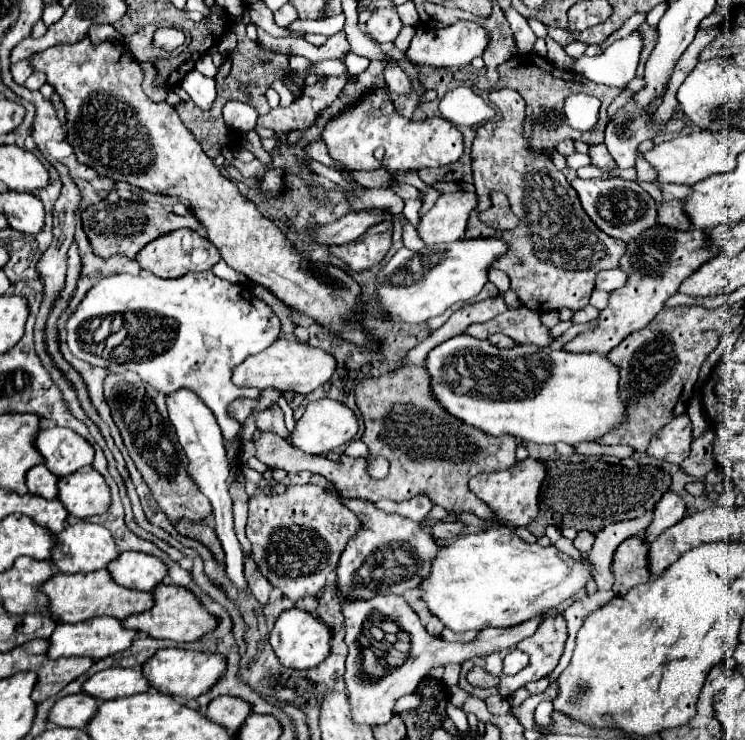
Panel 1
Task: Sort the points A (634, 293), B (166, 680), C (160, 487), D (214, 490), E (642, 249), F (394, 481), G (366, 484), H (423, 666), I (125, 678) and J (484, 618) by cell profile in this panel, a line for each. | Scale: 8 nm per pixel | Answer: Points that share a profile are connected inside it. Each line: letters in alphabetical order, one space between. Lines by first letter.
A E
B
C
D
F G
H
I
J

